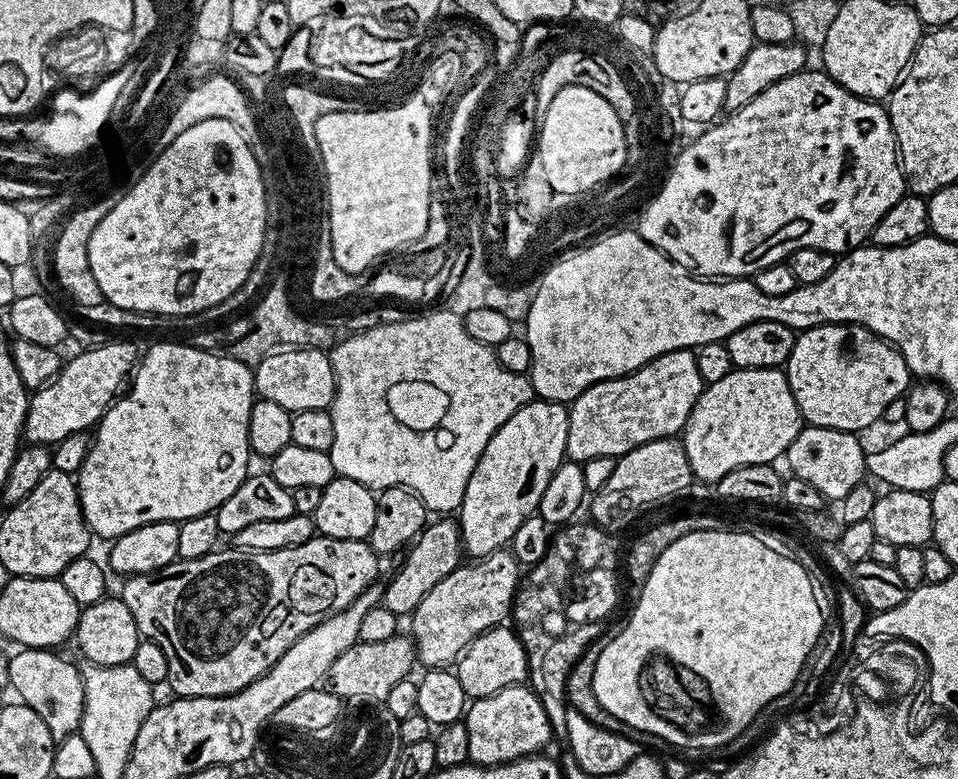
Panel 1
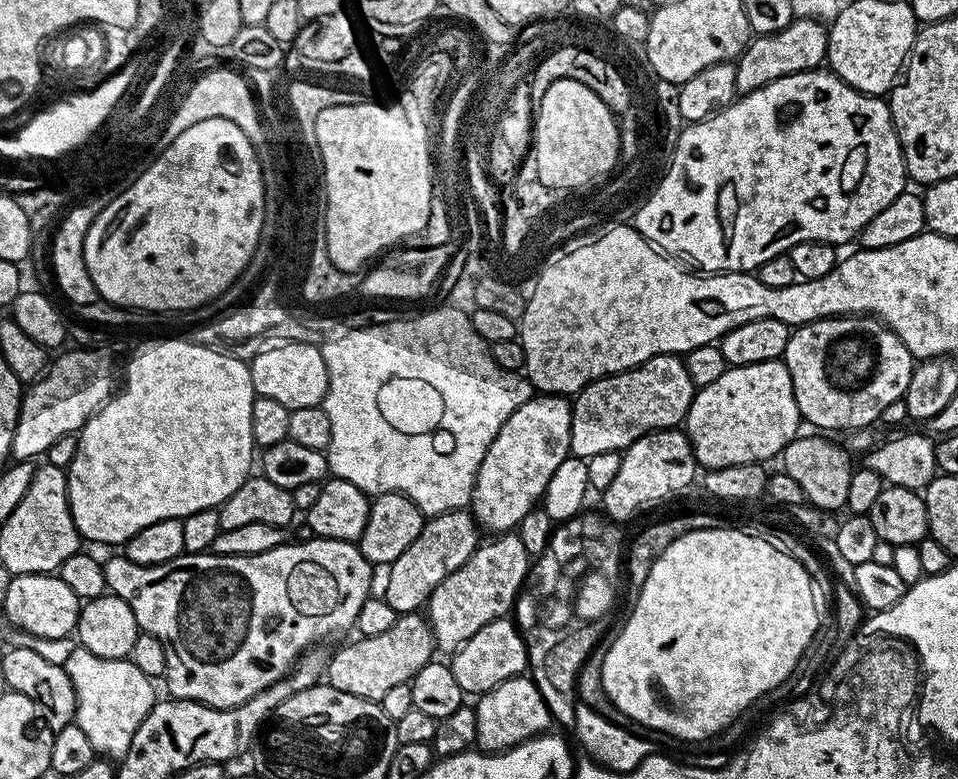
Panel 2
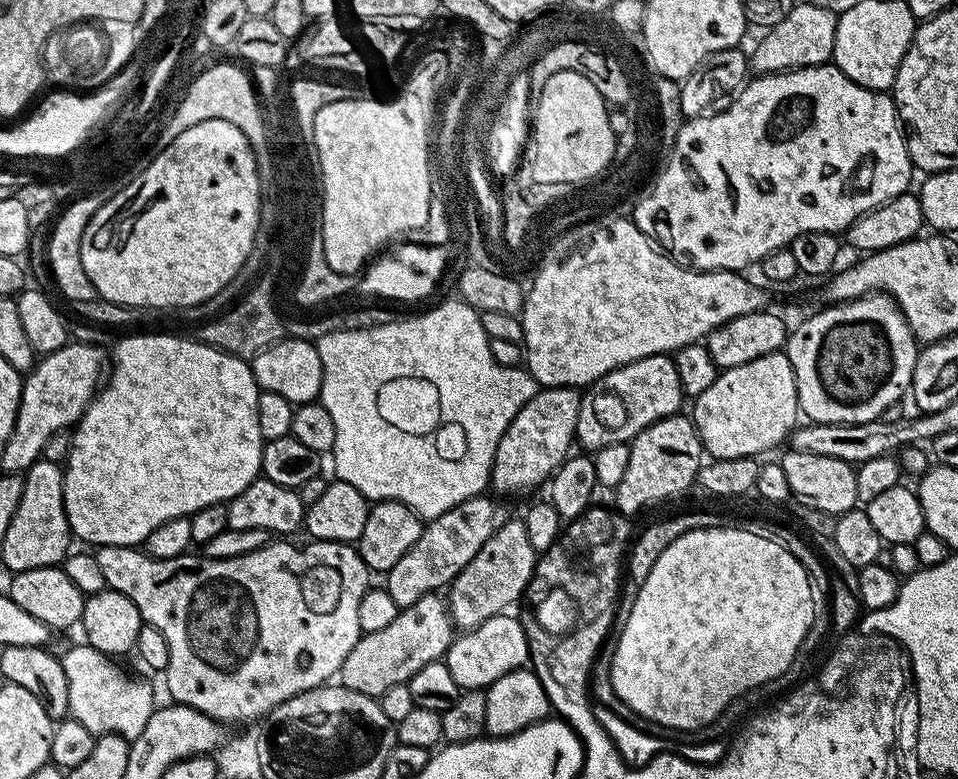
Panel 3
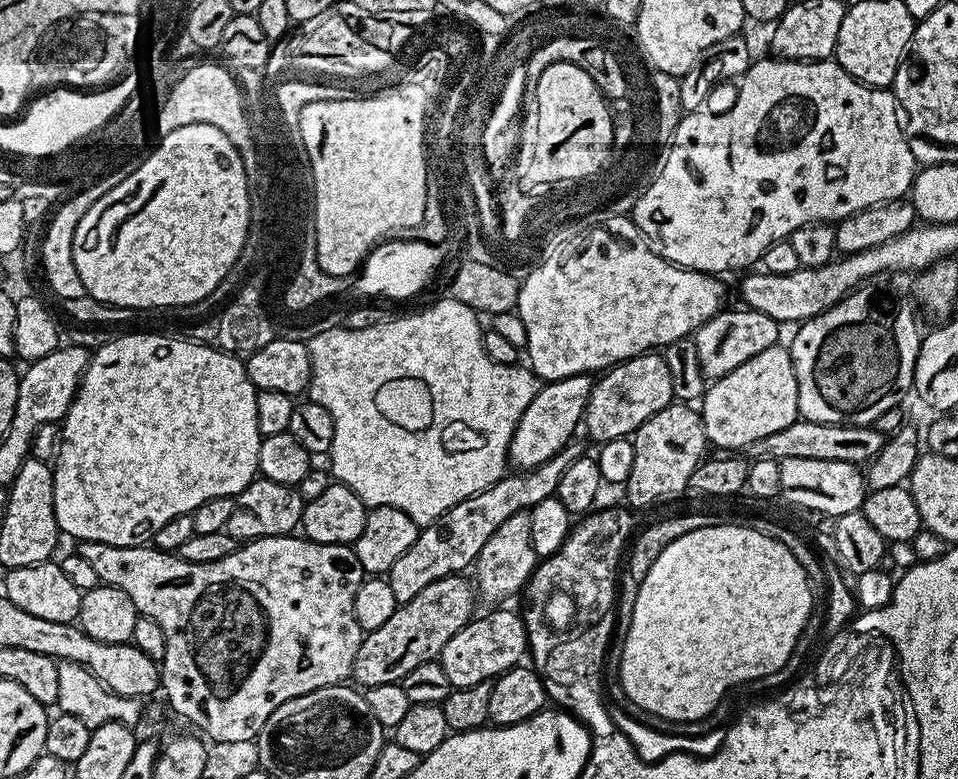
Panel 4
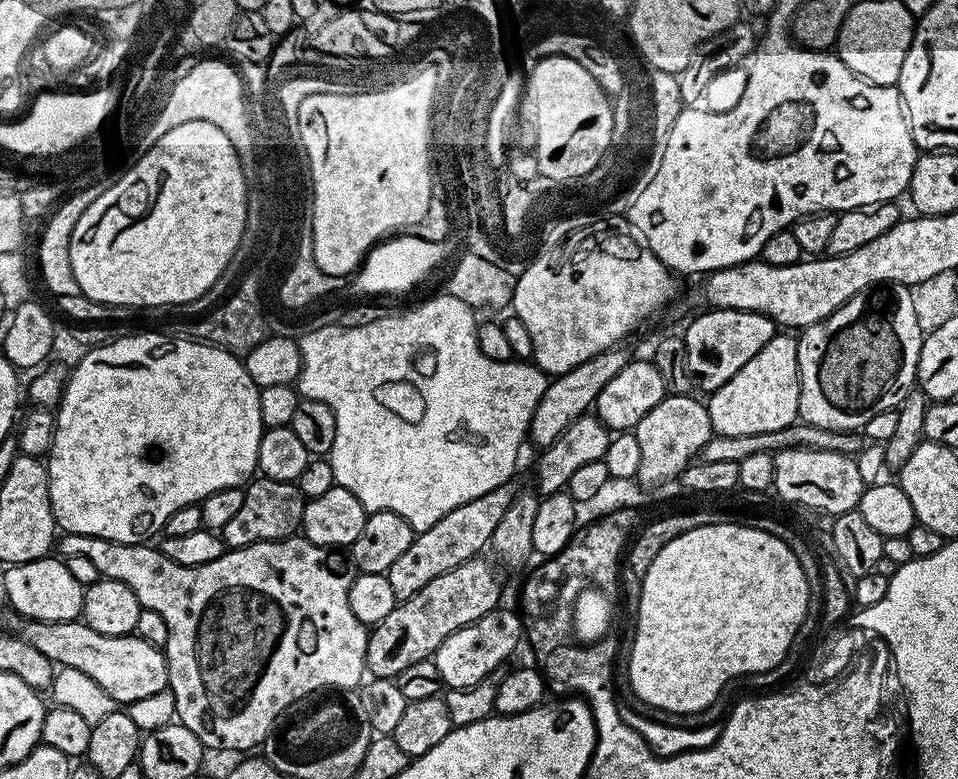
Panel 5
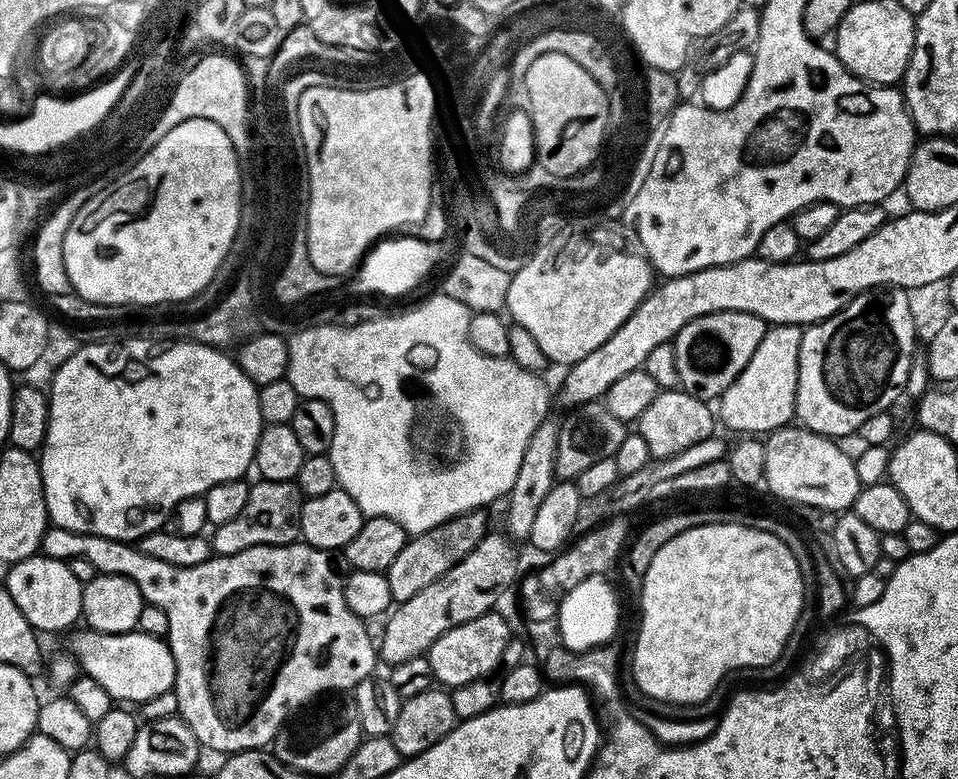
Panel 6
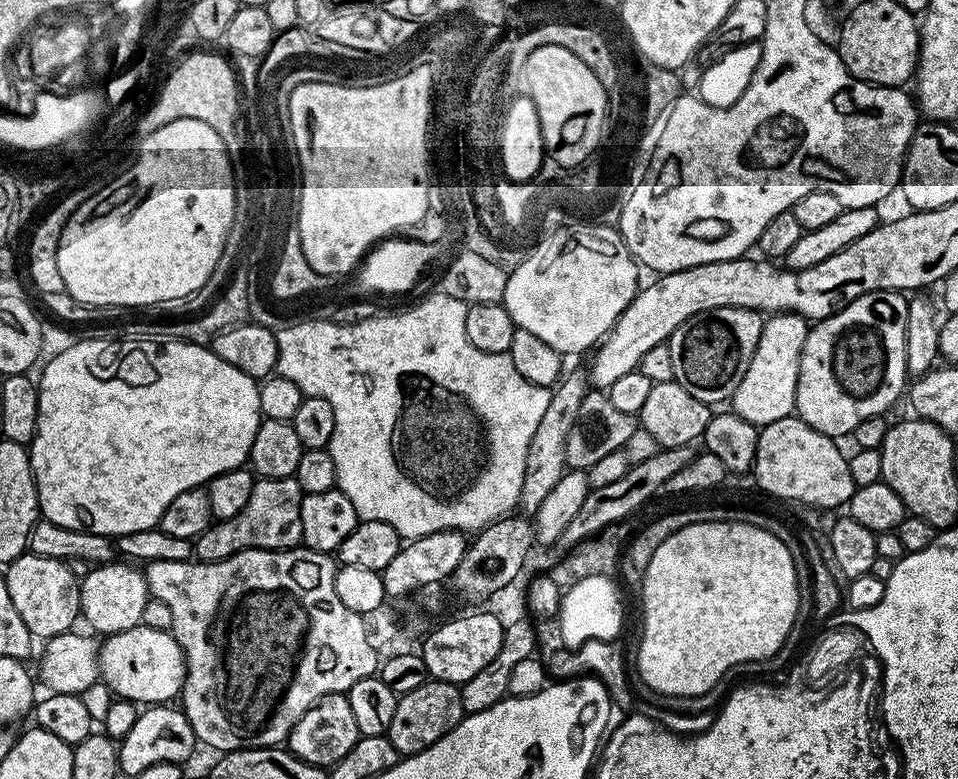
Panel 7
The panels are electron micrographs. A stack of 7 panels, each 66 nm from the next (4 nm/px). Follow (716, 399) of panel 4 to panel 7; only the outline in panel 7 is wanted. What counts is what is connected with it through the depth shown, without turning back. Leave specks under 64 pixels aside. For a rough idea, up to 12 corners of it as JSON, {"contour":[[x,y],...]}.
{"contour":[[765,319],[731,411],[757,426],[795,413],[809,321]]}

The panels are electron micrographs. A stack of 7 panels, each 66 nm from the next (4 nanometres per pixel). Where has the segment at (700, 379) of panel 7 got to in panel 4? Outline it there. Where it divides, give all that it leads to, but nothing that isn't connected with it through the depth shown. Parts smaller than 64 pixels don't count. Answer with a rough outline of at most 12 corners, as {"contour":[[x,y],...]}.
{"contour":[[740,306],[696,329],[705,381],[777,347],[781,325]]}

